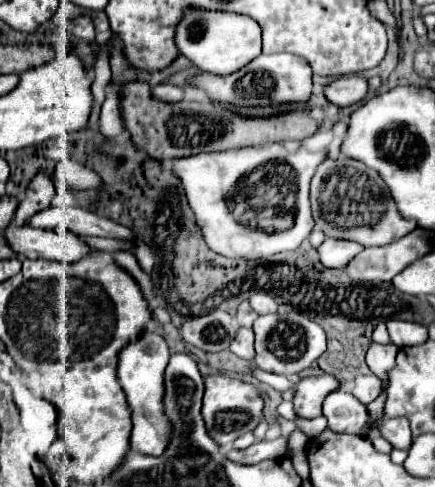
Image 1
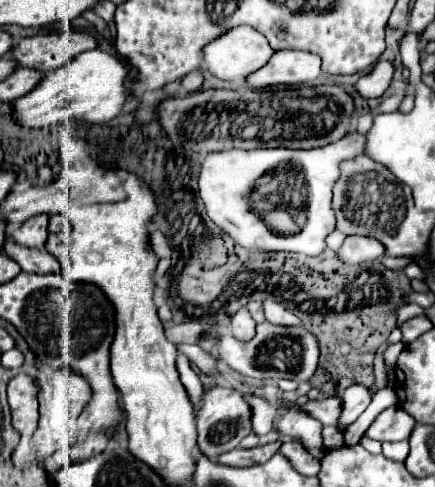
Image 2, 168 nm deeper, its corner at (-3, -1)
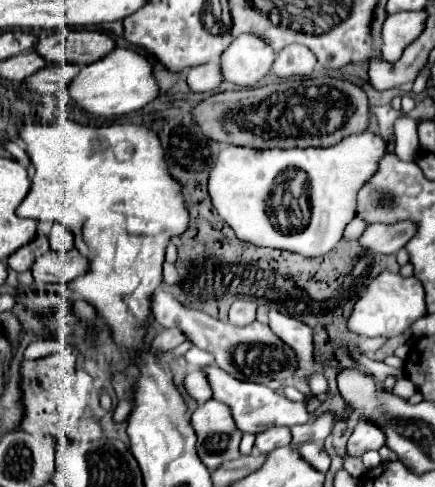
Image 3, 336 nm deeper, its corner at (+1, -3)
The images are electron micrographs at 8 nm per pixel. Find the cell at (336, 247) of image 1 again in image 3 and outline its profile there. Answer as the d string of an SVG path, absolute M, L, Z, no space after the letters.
M410 220L396 224L370 224L368 230L362 234L360 244L380 254L396 254L408 244L414 234L416 224Z

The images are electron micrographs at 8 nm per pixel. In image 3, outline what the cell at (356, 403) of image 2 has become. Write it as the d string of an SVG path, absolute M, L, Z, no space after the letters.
M322 414L320 418L310 420L304 426L292 426L292 444L304 444L304 442L324 442L324 438L332 432L334 426L334 418L332 414Z

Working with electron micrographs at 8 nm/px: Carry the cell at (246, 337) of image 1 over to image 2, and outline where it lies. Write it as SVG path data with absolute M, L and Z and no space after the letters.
M240 308L234 316L232 316L232 326L230 326L230 332L236 340L242 340L242 342L248 342L254 338L256 334L256 322L252 320L252 316L248 314L246 308Z

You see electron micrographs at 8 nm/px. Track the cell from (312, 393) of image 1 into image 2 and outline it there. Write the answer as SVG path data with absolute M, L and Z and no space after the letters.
M288 410L280 422L278 422L278 432L292 436L304 444L304 448L316 456L324 456L324 444L322 444L322 422L312 418L304 410Z

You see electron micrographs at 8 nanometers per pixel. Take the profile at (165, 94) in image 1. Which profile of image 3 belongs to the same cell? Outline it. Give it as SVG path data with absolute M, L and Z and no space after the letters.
M208 62L190 68L186 74L186 82L192 92L214 92L222 84L220 62Z

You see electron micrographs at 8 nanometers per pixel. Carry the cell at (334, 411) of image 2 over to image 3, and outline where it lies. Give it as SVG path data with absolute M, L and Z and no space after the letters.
M204 366L200 370L206 374L206 378L212 386L212 392L214 392L212 398L222 404L228 404L232 418L234 418L238 430L242 430L242 432L258 434L260 430L270 428L270 426L294 426L294 424L308 422L308 410L306 410L306 404L302 404L302 402L292 402L292 400L276 394L274 390L266 388L264 384L240 382L216 366Z

